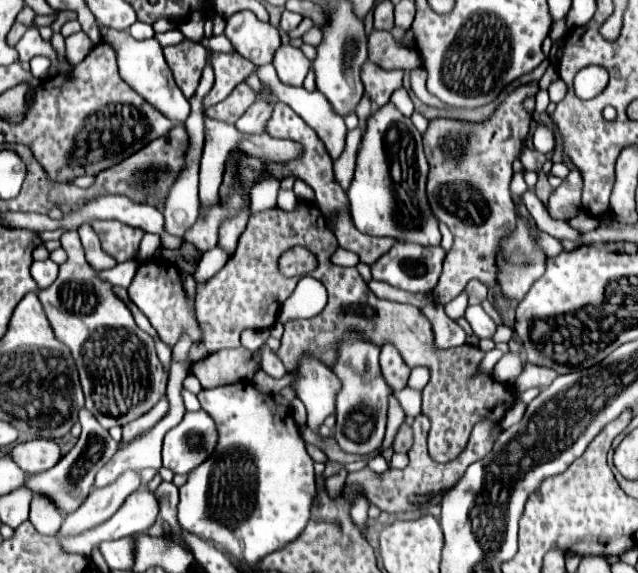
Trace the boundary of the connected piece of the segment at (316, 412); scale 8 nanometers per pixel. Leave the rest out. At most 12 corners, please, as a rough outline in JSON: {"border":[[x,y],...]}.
{"border":[[314,358],[302,362],[294,388],[316,430],[336,412],[342,384]]}

